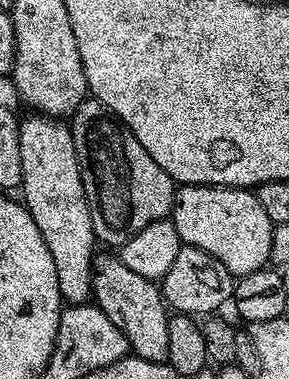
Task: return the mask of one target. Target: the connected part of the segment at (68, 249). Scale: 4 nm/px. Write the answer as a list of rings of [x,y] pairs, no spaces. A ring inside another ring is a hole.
[[[29,114],[26,120],[20,121],[19,127],[19,150],[23,158],[19,192],[25,195],[24,206],[35,226],[39,226],[47,250],[51,250],[62,301],[69,306],[86,303],[93,282],[93,244],[98,239],[91,226],[91,210],[83,190],[72,127],[60,119],[40,114]]]

